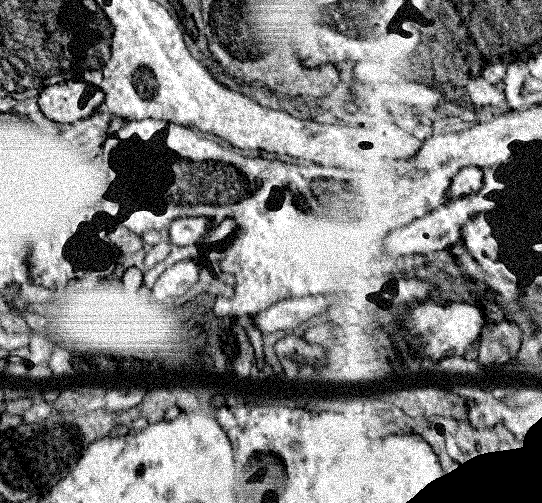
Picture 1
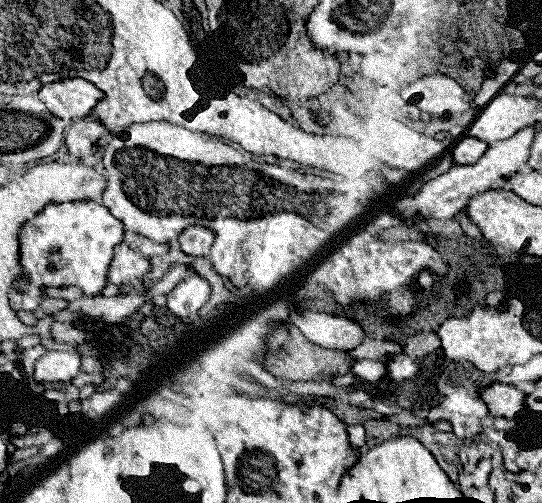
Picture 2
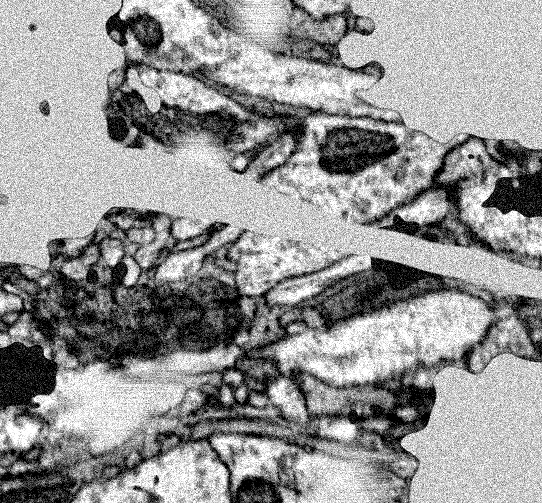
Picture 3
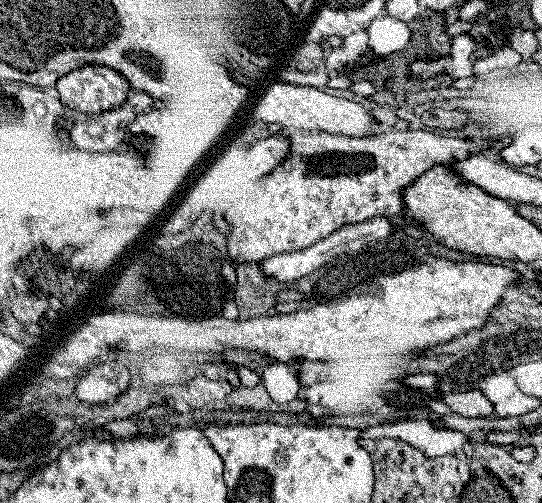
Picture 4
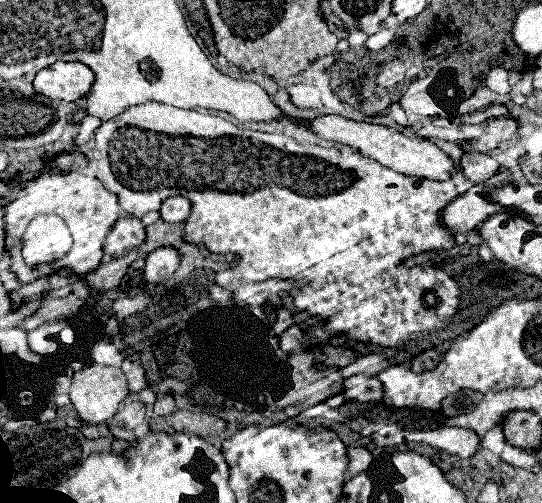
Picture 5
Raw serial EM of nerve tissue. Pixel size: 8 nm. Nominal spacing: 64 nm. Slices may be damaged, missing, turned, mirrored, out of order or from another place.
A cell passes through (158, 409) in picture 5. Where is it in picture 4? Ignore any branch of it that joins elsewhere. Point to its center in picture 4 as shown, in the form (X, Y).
(167, 370)

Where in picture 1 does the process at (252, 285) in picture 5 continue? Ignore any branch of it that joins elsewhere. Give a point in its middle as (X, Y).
(286, 315)

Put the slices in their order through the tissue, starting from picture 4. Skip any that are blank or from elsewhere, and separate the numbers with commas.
4, 3, 1, 2, 5

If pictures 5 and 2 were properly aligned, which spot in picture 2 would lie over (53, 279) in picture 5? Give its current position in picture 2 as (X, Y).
(63, 306)

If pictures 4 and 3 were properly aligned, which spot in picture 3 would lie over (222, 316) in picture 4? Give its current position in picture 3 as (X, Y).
(234, 339)

